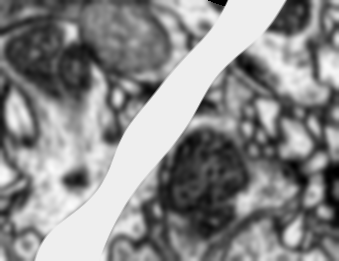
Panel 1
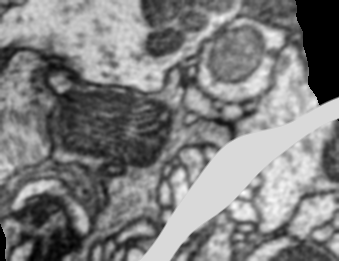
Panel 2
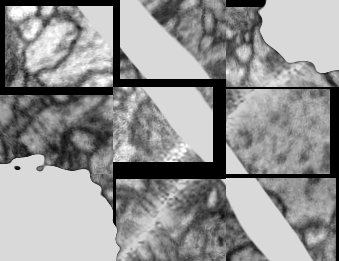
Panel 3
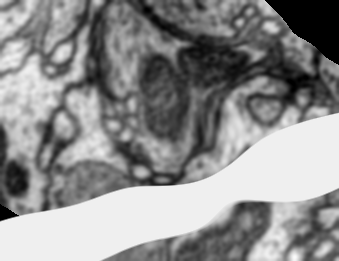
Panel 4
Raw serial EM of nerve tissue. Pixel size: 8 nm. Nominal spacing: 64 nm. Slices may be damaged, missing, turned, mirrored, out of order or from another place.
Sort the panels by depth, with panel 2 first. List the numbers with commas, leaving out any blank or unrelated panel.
2, 3, 1, 4

